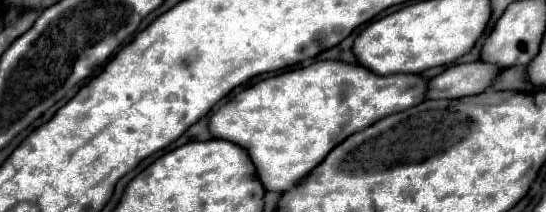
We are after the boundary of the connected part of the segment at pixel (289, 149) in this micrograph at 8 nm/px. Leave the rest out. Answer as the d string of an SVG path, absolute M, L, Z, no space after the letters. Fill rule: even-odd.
M316 61L240 91L210 117L208 129L214 139L226 139L248 153L266 191L286 191L352 133L424 101L424 85L420 75L382 77L360 65Z

